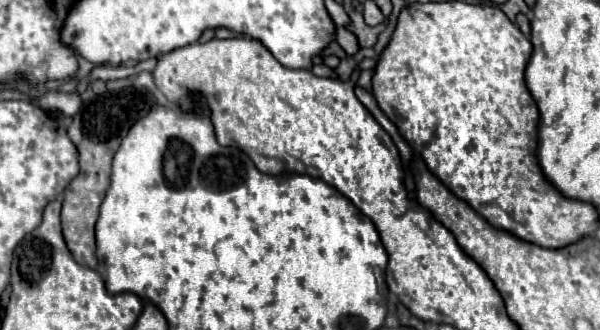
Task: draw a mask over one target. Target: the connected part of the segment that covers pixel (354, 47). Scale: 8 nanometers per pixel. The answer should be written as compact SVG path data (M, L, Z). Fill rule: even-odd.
M336 26L335 40L349 56L353 56L360 49L357 37L345 27Z

